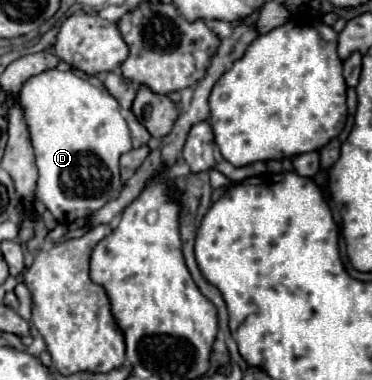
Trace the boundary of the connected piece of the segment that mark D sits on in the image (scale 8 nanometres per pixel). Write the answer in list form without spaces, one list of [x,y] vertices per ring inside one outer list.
[[[52,68],[22,84],[18,106],[22,106],[36,154],[36,198],[60,224],[86,218],[118,196],[118,160],[132,148],[132,140],[114,96],[72,72]]]

